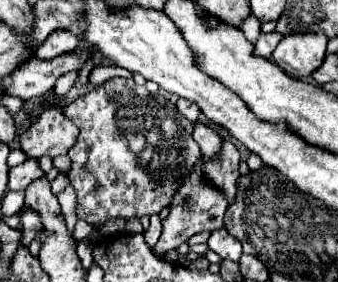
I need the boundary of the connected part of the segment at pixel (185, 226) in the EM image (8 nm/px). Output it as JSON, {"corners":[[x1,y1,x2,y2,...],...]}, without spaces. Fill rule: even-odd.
{"corners":[[202,155,198,165,194,165,194,173,186,177,186,181,178,181,178,193,174,193,174,201,170,203,170,213,162,221,162,235,154,247,156,255,162,255,170,249,178,249,182,243,186,243,192,235,202,231,214,231,224,227,224,213,228,207,228,199,220,189,210,189,206,181,202,181]]}

